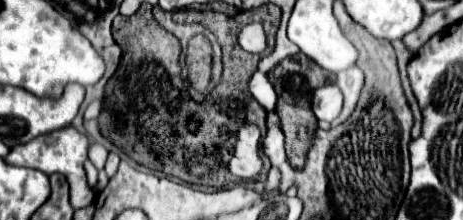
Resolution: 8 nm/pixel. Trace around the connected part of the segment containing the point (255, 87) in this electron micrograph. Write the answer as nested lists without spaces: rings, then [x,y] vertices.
[[[255,72],[249,80],[249,90],[253,94],[253,98],[265,108],[265,110],[275,110],[277,104],[277,94],[269,82],[269,78],[263,72]]]

